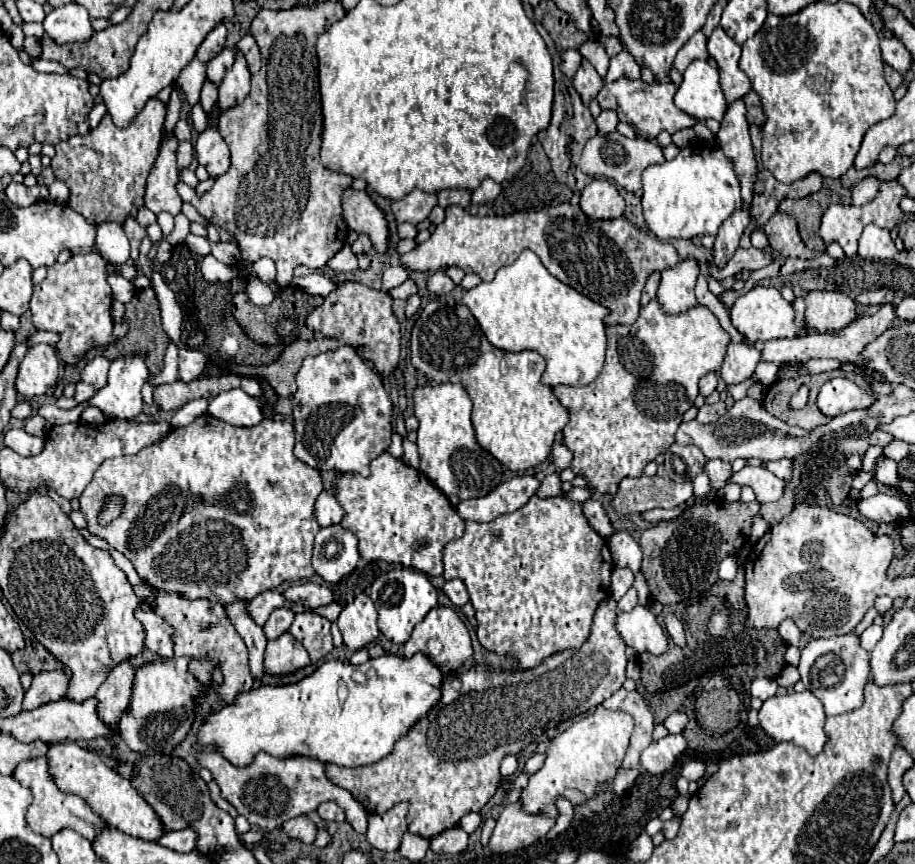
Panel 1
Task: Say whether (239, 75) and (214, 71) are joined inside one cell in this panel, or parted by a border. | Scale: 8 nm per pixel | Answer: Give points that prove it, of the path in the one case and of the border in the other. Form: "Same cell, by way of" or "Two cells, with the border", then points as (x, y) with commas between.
Two cells, with the border (218, 85), (224, 78), (225, 72), (230, 67), (233, 67), (233, 64), (236, 62), (236, 49)

